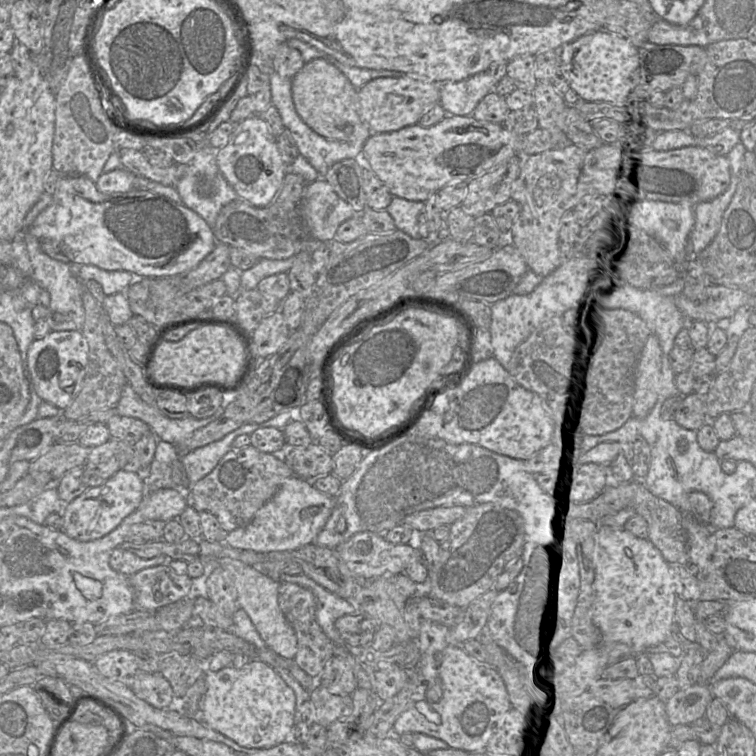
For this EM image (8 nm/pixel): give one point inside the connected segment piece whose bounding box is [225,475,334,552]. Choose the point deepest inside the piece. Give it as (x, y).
(292, 519)

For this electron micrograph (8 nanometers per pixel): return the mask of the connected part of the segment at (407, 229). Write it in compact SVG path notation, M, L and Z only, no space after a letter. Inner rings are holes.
M393 196L387 211L392 216L397 229L415 239L421 238L417 217L424 211L424 203L422 201L412 201Z

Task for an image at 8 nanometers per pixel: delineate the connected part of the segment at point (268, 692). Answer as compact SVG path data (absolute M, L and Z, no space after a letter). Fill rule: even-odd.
M251 659L241 669L231 665L217 672L206 672L206 692L202 700L200 720L214 731L244 748L269 749L283 742L294 724L295 695L278 673L268 664Z

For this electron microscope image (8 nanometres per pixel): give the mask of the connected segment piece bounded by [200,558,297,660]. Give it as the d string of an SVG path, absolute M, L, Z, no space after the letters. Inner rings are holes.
M232 558L201 559L200 562L204 567L205 579L217 568L228 574L237 591L238 606L247 612L267 648L283 659L293 660L297 652L297 636L279 607L280 581L263 574L257 567Z

